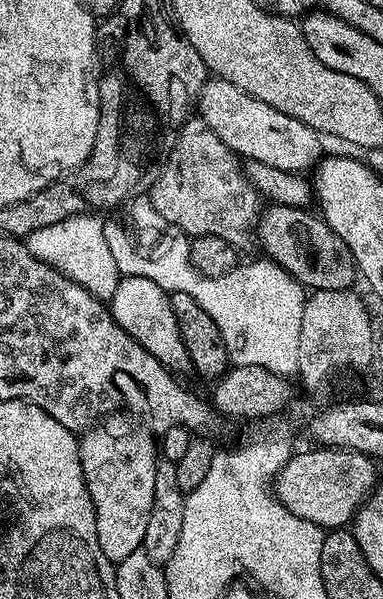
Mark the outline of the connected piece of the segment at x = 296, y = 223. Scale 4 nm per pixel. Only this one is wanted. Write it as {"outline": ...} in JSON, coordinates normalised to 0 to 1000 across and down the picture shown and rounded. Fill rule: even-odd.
{"outline":[[[702,341],[684,349],[666,379],[666,397],[700,432],[736,444],[789,479],[822,484],[906,484],[937,464],[935,441],[906,407],[838,361],[781,344]]]}

